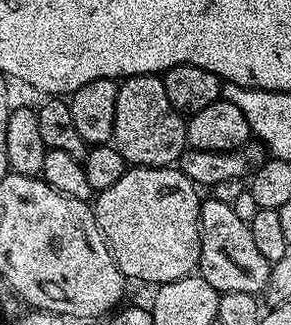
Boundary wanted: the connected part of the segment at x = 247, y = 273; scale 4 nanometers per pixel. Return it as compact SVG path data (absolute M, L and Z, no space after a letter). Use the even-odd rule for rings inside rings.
M207 197L200 208L200 228L202 243L196 270L201 278L208 280L208 284L212 284L219 294L248 292L261 295L268 284L271 263L260 256L252 241L250 224L236 216L231 203Z

